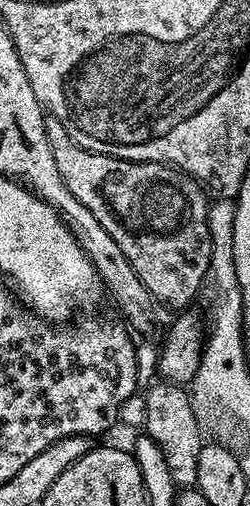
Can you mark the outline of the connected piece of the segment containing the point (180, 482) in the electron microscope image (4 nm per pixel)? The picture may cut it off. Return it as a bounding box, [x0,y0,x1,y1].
[144,384,206,488]

